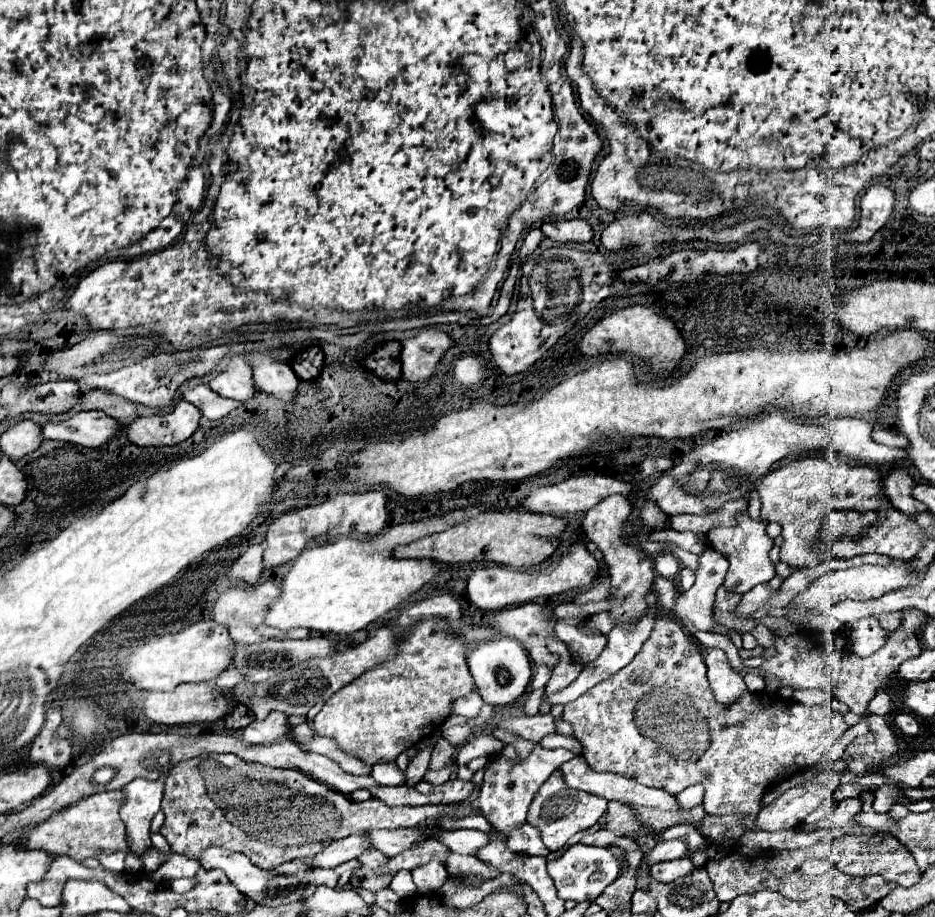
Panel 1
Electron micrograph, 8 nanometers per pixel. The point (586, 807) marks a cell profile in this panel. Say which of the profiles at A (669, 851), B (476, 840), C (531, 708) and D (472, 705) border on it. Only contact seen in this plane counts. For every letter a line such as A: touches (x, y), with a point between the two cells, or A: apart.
A: apart
B: apart
C: apart
D: apart

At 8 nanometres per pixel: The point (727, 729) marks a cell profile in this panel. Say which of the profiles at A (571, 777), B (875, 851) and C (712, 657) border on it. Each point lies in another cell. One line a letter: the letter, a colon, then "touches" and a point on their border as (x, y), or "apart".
A: touches (628, 776)
B: apart
C: touches (710, 686)

